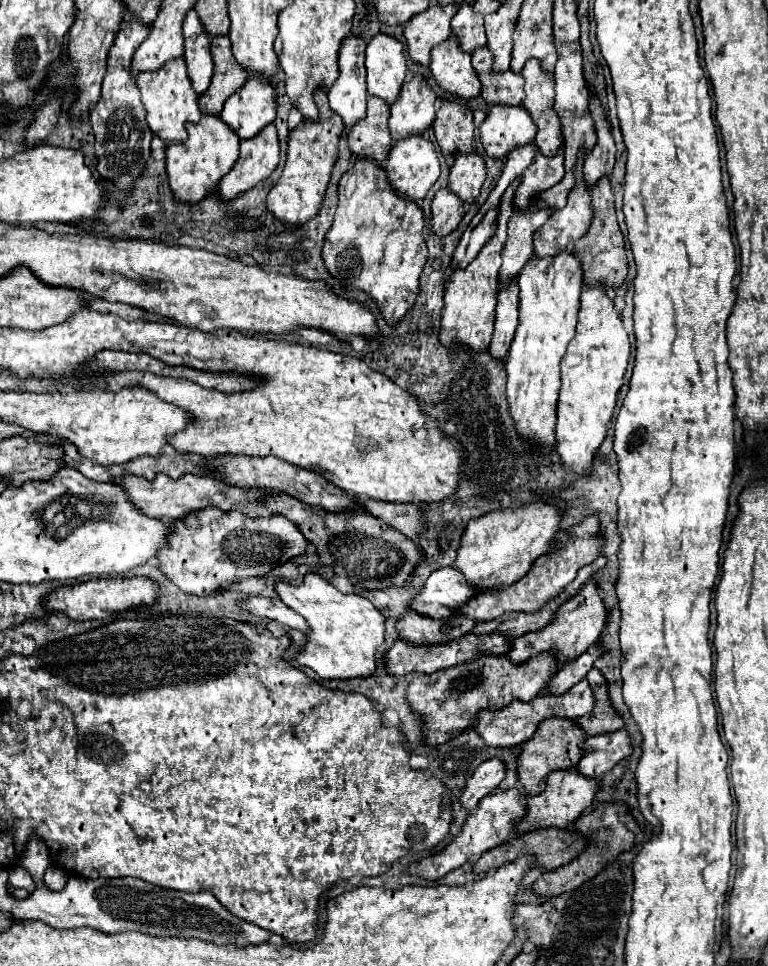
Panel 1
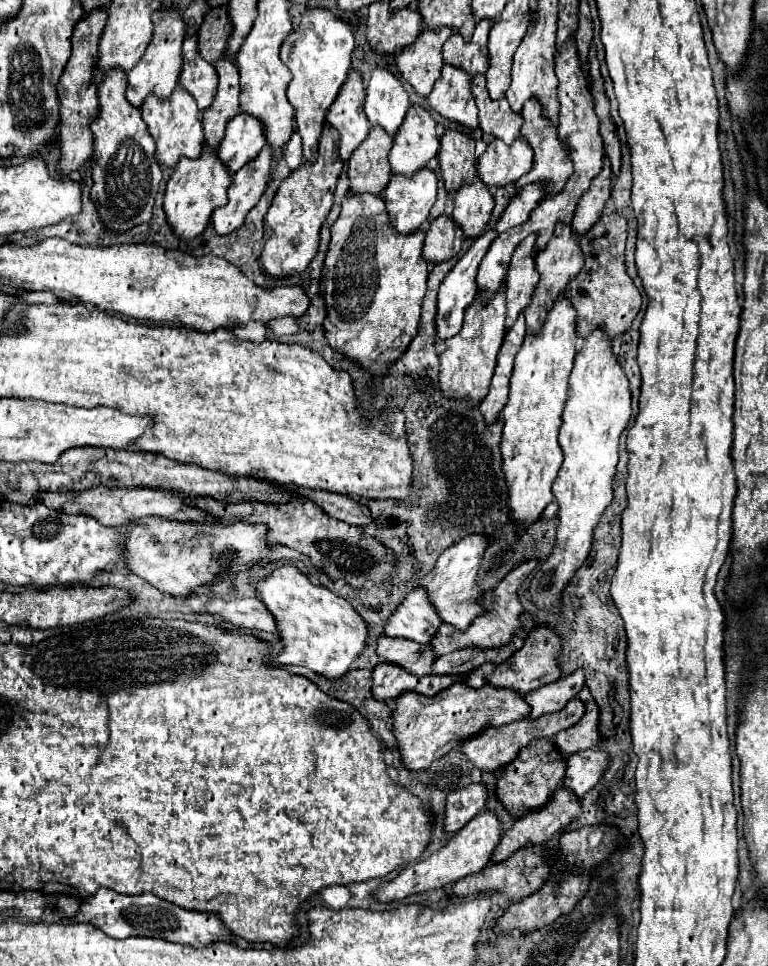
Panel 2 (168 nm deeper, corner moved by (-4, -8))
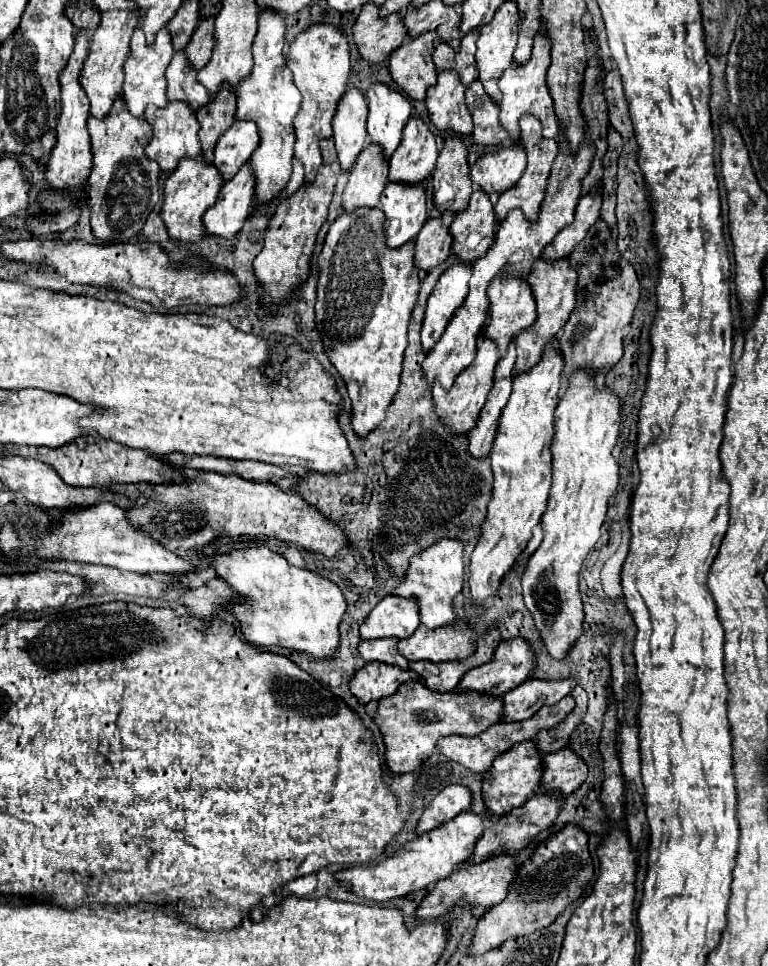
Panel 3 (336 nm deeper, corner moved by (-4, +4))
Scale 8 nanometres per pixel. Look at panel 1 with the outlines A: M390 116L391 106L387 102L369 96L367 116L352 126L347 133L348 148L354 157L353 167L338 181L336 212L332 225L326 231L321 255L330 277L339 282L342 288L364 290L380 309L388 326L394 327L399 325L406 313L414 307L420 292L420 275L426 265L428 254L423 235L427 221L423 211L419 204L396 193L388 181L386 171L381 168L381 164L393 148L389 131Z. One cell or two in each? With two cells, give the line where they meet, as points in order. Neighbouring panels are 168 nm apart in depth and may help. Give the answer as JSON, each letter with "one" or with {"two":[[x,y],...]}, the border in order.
{"A":{"two":[[354,158],[361,156],[370,157],[380,165]]}}

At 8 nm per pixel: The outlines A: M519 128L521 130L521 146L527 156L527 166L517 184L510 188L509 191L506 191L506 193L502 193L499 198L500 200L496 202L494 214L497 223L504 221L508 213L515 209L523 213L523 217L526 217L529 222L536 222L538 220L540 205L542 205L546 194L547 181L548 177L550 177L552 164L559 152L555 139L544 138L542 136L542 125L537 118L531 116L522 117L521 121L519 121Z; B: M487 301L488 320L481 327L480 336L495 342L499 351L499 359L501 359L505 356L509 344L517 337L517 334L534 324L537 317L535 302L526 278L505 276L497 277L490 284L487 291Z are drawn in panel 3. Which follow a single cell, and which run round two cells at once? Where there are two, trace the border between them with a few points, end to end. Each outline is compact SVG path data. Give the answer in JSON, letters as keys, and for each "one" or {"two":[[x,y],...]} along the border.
{"A":"one","B":"one"}

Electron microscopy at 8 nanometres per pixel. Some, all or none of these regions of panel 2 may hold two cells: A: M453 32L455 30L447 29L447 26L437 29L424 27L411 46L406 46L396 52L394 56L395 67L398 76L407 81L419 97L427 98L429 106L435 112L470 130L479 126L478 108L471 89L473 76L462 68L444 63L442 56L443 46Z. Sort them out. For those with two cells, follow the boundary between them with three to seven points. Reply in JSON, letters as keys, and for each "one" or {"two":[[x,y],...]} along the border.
{"A":{"two":[[444,63],[440,69],[440,77],[433,84],[427,97]]}}

